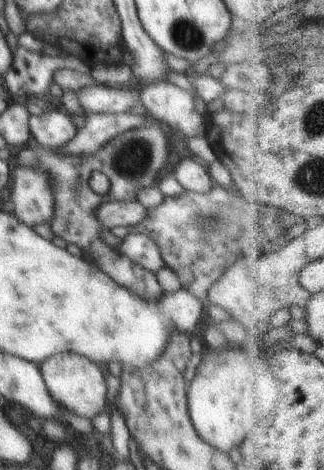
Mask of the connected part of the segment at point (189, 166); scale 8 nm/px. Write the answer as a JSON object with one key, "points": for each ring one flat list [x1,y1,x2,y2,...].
{"points":[[192,157,180,158,181,160,175,165,172,176,180,182,180,186,185,191,195,193,206,193,212,190,214,182,206,168,192,160]]}

